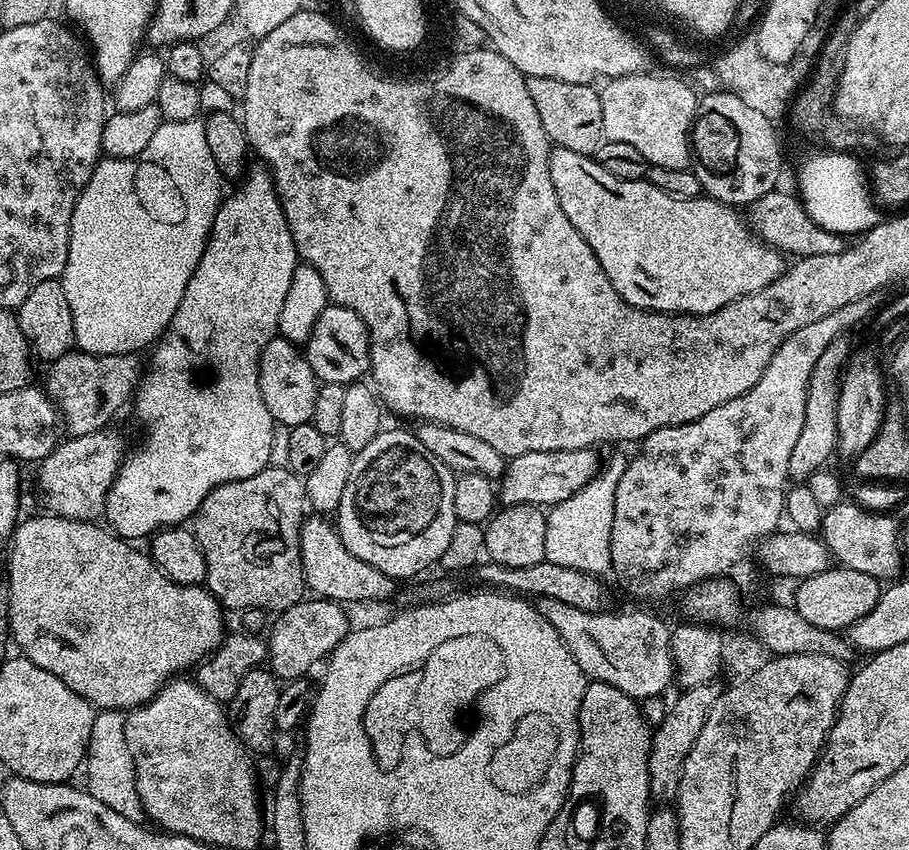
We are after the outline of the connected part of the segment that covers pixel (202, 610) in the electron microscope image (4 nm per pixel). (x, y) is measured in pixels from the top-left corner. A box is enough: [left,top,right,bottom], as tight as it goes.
[6,516,226,710]

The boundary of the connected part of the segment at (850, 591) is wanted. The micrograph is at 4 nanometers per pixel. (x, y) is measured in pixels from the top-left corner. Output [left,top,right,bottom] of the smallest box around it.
[794,566,882,632]

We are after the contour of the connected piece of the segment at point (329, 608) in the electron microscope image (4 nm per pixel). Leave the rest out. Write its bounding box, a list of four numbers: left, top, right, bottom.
[266,598,350,682]

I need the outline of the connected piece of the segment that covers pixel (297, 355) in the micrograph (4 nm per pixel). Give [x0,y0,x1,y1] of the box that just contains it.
[258,334,321,429]

